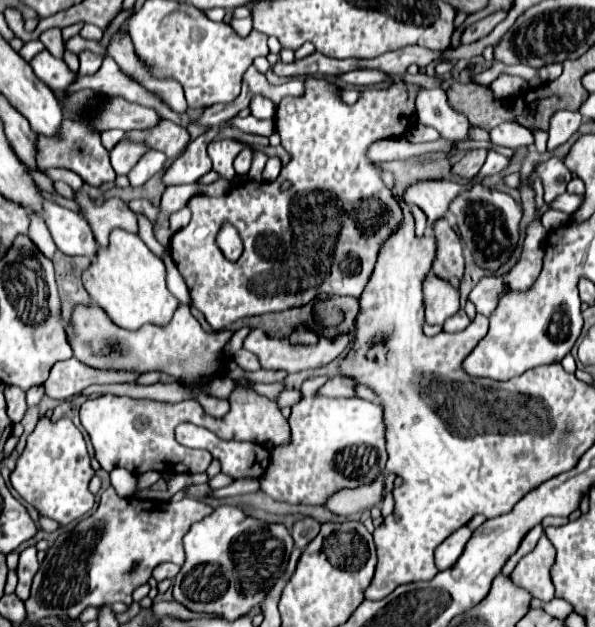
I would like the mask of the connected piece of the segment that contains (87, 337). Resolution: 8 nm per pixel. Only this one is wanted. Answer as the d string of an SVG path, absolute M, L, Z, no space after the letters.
M76 307L72 315L72 349L74 357L96 369L132 369L132 371L162 371L180 379L190 389L206 383L222 369L222 347L232 337L230 331L204 331L190 313L190 307L178 307L166 327L146 325L138 331L126 331L110 321L98 307Z

